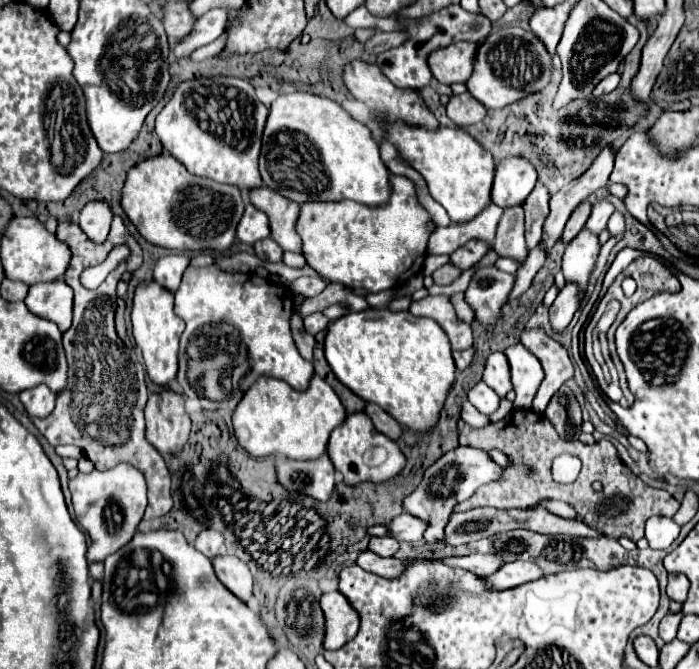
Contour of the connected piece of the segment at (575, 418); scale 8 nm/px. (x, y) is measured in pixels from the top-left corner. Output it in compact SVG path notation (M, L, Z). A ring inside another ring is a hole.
M562 385L554 393L544 415L552 421L552 425L556 427L556 431L562 439L578 439L580 437L580 433L582 433L580 405L578 405L574 393L566 385Z

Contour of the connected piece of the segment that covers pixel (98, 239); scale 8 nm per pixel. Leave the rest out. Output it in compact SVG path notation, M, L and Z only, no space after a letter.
M92 201L90 205L86 205L82 211L80 211L80 217L78 217L78 225L80 229L86 233L86 237L100 245L106 241L108 237L108 231L110 231L110 223L112 223L112 213L110 213L110 207L106 203L100 203L100 201Z

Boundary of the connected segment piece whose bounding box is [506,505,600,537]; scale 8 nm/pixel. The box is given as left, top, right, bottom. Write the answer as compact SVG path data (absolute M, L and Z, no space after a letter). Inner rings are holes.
M538 505L534 509L508 509L508 517L518 523L518 527L530 529L534 533L548 533L548 535L584 535L584 537L598 537L594 529L584 525L582 521L562 521L560 517L554 517L552 513L546 513L544 505Z

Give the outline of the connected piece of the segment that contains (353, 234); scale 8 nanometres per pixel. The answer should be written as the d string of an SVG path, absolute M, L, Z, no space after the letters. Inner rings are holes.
M390 177L390 199L386 205L368 207L356 201L304 201L296 221L306 263L324 279L354 289L378 293L396 289L422 271L430 237L430 215L420 207L414 183L408 177Z

